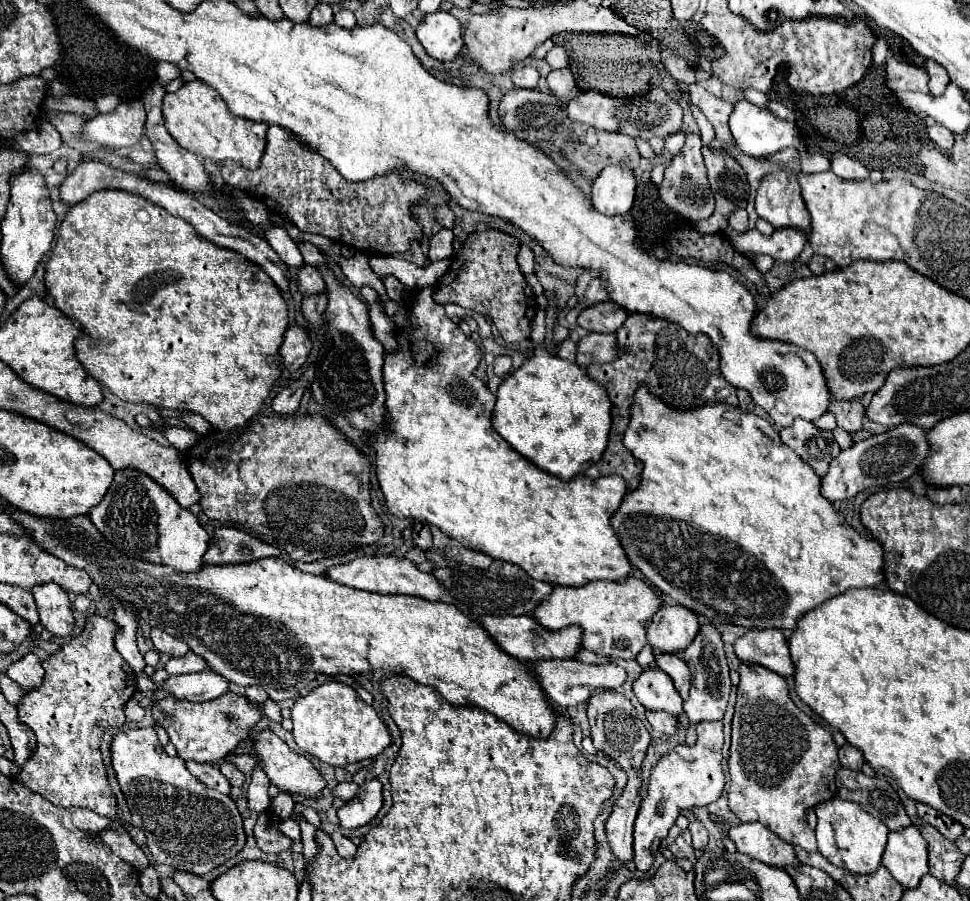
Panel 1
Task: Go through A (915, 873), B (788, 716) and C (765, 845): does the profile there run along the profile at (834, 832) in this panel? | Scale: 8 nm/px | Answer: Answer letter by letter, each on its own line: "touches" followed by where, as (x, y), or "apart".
A: touches (884, 848)
B: touches (825, 801)
C: apart

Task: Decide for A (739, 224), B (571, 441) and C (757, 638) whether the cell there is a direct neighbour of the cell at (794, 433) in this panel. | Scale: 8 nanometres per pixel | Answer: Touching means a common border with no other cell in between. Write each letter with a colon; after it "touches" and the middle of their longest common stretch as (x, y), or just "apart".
A: apart
B: apart
C: apart

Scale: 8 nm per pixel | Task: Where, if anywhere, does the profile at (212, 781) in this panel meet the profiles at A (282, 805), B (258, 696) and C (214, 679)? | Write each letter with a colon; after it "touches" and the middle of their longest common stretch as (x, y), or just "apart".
A: apart
B: apart
C: apart

